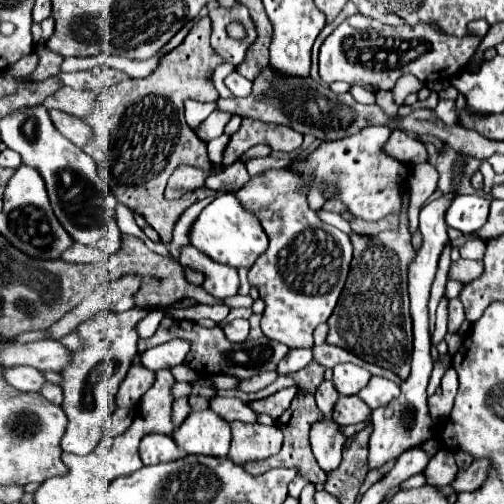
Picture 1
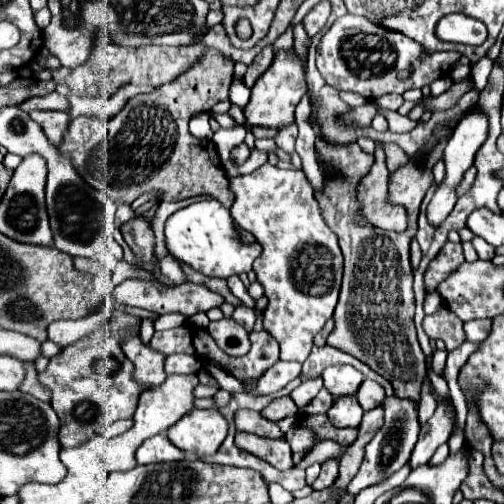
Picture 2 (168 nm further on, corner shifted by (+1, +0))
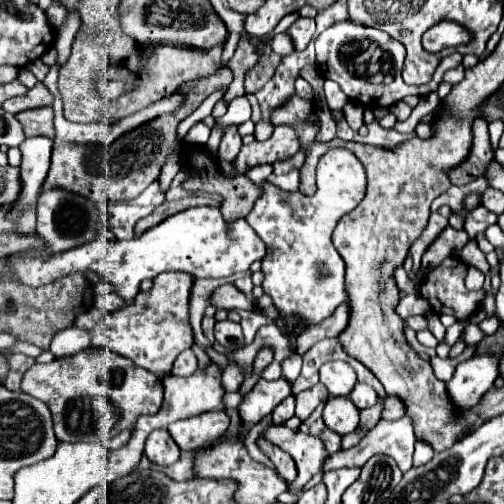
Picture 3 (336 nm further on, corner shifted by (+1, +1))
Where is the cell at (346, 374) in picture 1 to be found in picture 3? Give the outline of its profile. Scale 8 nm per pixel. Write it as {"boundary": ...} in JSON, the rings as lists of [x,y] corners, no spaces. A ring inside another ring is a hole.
{"boundary":[[[326,362],[320,370],[320,382],[330,396],[348,396],[356,386],[356,372],[346,362]]]}

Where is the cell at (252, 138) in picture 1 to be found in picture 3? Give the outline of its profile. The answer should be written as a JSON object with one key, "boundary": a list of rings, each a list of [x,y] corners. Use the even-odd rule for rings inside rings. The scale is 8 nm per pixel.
{"boundary":[[[260,120],[260,122],[256,124],[256,132],[254,132],[254,138],[256,138],[256,140],[268,140],[268,138],[272,136],[272,130],[274,130],[272,122]]]}

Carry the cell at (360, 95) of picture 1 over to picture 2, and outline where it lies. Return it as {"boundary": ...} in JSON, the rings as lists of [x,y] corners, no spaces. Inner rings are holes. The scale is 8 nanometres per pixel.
{"boundary":[[[378,107],[378,113],[380,113],[380,115],[384,115],[384,117],[388,119],[390,131],[394,131],[394,133],[408,133],[408,131],[412,131],[412,129],[418,125],[416,121],[412,121],[410,117],[400,115],[398,111],[388,111],[388,109]]]}

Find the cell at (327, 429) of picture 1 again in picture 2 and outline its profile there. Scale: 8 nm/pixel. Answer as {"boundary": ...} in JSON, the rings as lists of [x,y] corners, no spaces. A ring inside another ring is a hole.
{"boundary":[[[330,457],[322,463],[322,469],[320,469],[320,475],[318,479],[314,481],[314,489],[320,491],[320,489],[326,489],[330,487],[330,483],[334,483],[334,479],[338,477],[338,459],[336,457]]]}

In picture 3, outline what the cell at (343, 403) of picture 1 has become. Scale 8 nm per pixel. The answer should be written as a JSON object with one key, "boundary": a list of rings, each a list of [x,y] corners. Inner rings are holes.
{"boundary":[[[344,396],[330,398],[324,406],[322,420],[326,428],[344,436],[354,432],[358,426],[358,408],[350,402],[350,398],[344,398]]]}

